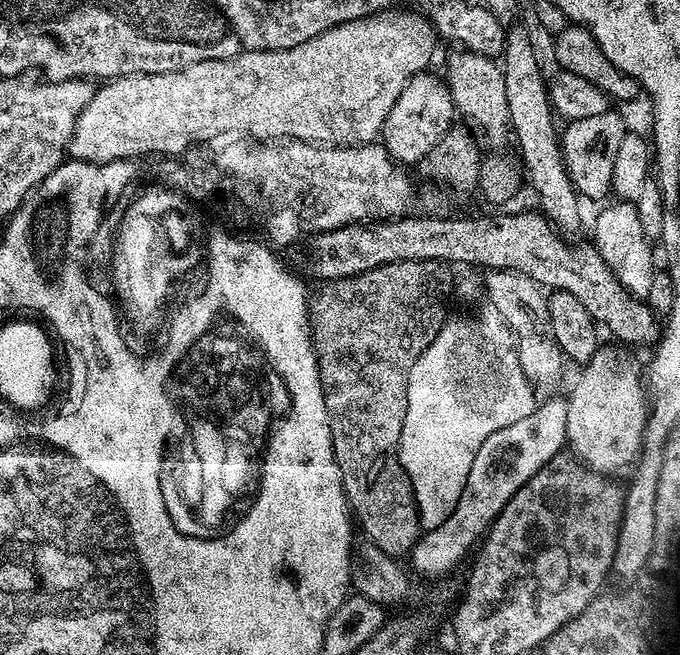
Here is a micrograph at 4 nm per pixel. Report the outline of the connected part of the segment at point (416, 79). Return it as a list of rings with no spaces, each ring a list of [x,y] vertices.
[[[430,72],[418,73],[405,86],[398,100],[391,107],[383,124],[382,143],[392,159],[401,165],[423,161],[435,144],[447,134],[456,118],[452,94],[443,79],[438,80]]]

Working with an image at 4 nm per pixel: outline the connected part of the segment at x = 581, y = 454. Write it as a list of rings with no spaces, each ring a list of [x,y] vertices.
[[[597,347],[590,362],[579,369],[580,377],[572,388],[572,393],[566,396],[568,409],[566,410],[566,448],[573,452],[581,465],[587,466],[593,473],[616,472],[637,459],[642,447],[644,426],[648,423],[650,411],[649,401],[646,399],[646,384],[642,379],[642,372],[636,369],[636,364],[624,352],[616,348]]]

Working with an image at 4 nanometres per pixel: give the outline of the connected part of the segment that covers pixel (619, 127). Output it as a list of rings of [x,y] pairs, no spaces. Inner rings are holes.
[[[609,108],[593,117],[569,121],[566,127],[568,129],[562,132],[562,151],[569,181],[585,201],[600,200],[612,189],[614,158],[628,126],[615,110]]]

